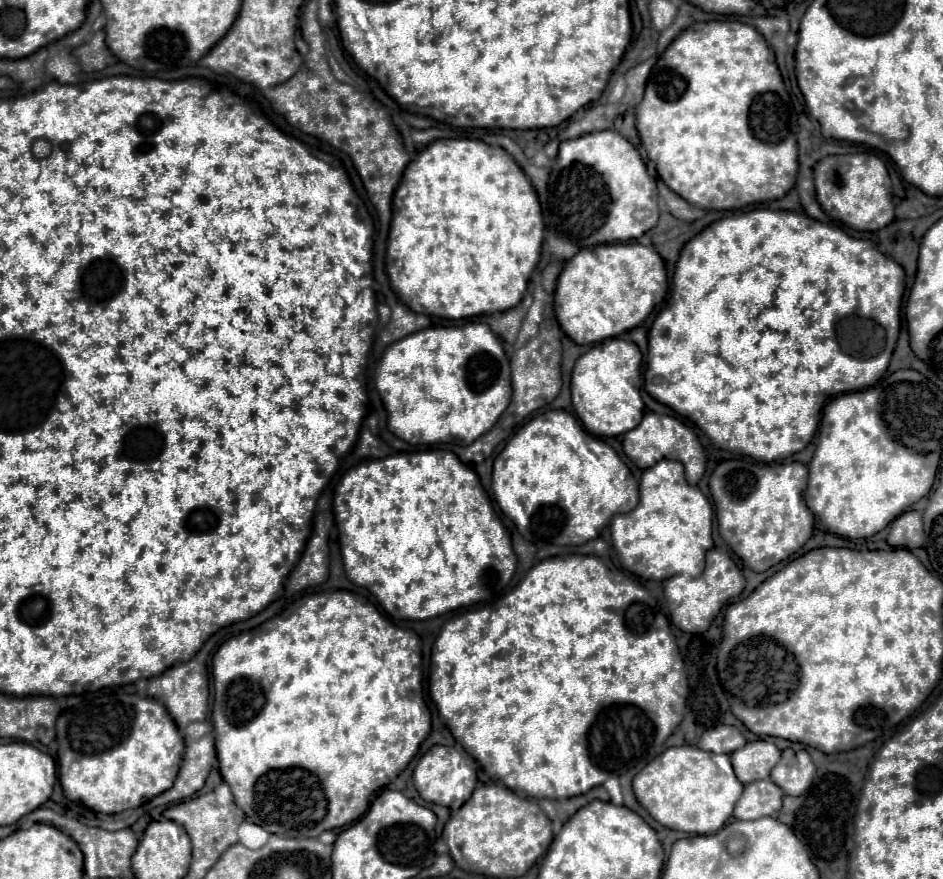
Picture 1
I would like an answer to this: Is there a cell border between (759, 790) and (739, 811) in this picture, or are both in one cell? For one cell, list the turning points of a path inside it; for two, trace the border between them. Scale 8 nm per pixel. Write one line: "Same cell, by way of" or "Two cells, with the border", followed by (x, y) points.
Same cell, by way of (748, 801)

